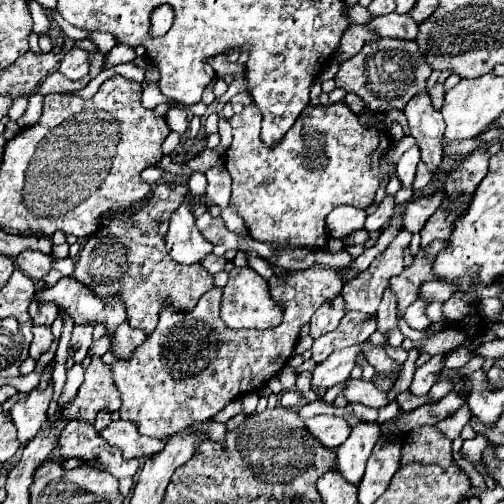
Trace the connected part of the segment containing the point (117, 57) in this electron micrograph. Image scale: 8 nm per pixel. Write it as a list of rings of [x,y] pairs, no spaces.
[[[118,44],[109,53],[105,61],[105,69],[111,69],[115,65],[128,63],[136,58],[135,49],[129,45]]]

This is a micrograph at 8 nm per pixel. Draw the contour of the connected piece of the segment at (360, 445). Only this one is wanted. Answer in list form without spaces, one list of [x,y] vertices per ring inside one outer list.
[[[347,417],[347,421],[351,423],[351,435],[341,447],[335,449],[335,453],[339,459],[339,473],[343,475],[343,479],[359,487],[365,473],[365,463],[381,435],[381,429],[377,423],[359,423],[353,417]]]

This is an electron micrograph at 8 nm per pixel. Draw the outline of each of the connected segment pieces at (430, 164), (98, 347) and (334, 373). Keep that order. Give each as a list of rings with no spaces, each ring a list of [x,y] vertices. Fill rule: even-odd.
[[[421,93],[407,103],[405,115],[411,127],[411,135],[417,139],[417,145],[421,149],[421,161],[433,173],[433,181],[429,183],[429,189],[423,195],[435,195],[441,187],[439,165],[443,159],[443,117],[433,109],[427,93]]]
[[[105,335],[100,340],[92,343],[89,348],[88,355],[96,355],[98,357],[103,356],[107,351],[110,350],[110,347],[110,339],[107,335]]]
[[[361,345],[333,351],[331,357],[327,357],[323,363],[319,363],[315,367],[313,385],[329,389],[329,387],[333,387],[333,385],[337,385],[341,381],[347,381],[359,355],[363,355],[363,347]]]

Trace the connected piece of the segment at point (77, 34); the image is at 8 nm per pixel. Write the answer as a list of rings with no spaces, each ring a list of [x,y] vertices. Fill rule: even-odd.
[[[53,11],[51,13],[51,17],[59,23],[59,27],[65,31],[63,35],[65,37],[69,37],[69,39],[73,39],[73,41],[83,41],[83,39],[87,39],[91,33],[89,31],[81,31],[81,29],[77,29],[77,27],[71,27],[71,25],[67,25],[67,21],[65,19],[61,19],[61,15],[59,15],[59,11]]]

